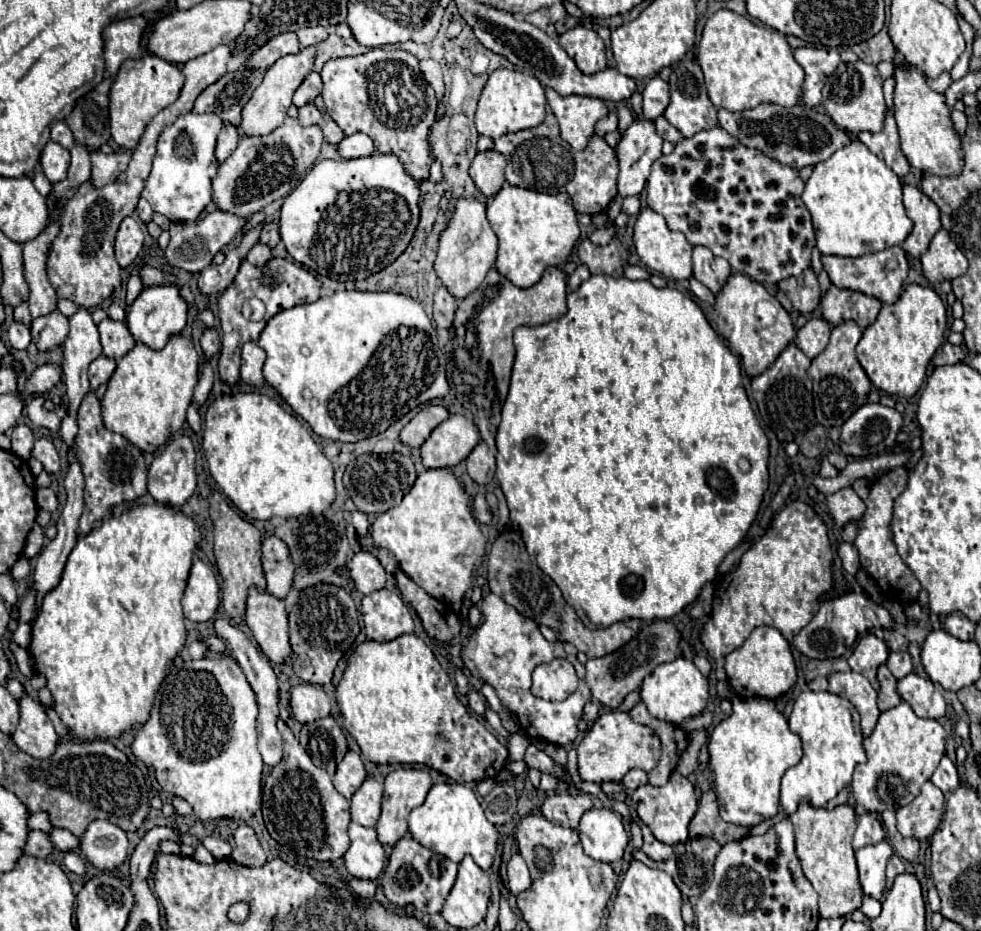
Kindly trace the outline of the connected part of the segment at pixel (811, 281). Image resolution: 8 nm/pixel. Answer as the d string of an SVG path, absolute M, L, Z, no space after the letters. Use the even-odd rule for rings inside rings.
M805 269L799 277L789 277L777 285L801 315L811 315L821 303L821 289L813 269Z

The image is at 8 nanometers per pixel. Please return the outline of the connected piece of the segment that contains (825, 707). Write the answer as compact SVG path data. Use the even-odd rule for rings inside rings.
M803 691L789 715L789 727L803 741L803 759L785 771L781 781L781 807L787 815L795 813L801 801L813 807L825 807L843 787L851 783L857 763L865 763L863 735L859 727L859 713L851 701L833 693Z

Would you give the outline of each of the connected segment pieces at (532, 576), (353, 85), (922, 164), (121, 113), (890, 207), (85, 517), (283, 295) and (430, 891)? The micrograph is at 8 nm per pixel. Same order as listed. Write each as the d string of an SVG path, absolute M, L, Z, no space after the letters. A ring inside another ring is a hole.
M505 531L495 539L493 549L489 553L489 577L487 579L489 579L489 587L495 595L505 599L511 607L515 607L519 613L533 619L535 623L551 627L555 631L557 639L561 639L565 643L573 643L587 657L609 655L635 637L635 631L629 629L625 623L613 623L607 629L585 627L583 621L577 617L575 609L571 605L567 605L567 601L563 599L563 595L561 595L559 587L553 583L553 579L547 577L537 567L535 561L531 561L531 557L527 555L525 543L521 541L521 535L517 531Z
M371 49L365 55L327 61L321 79L325 109L345 135L367 133L379 153L395 153L415 179L429 177L433 159L427 151L427 135L435 123L437 97L421 75L417 57L399 49Z
M909 67L895 69L895 121L899 127L899 139L903 155L909 165L927 175L959 175L963 171L963 141L955 131L951 121L951 107L945 101L945 95L935 93L927 87L925 77Z
M143 55L141 59L127 59L109 93L109 123L115 143L137 143L147 123L165 107L175 103L183 89L183 73L177 65L167 63L155 55Z
M851 139L847 147L841 147L839 151L835 151L835 155L815 165L813 175L809 177L803 191L803 201L813 217L813 227L817 231L817 249L823 255L861 257L867 253L883 251L891 245L901 245L913 229L913 223L903 207L901 191L901 179L883 163L883 159L873 155L859 139Z
M93 391L83 397L83 403L77 411L77 425L79 431L75 435L73 451L83 467L85 475L85 511L79 521L79 533L87 535L113 505L123 501L133 501L147 491L147 467L143 451L129 443L123 435L107 431L101 419L101 401Z
M245 259L239 267L235 281L219 297L219 317L221 317L221 329L223 329L223 345L221 345L221 353L219 353L221 379L227 381L227 385L237 385L237 381L241 377L239 371L241 371L241 347L243 347L243 343L257 341L263 327L267 325L267 321L273 315L277 315L279 311L303 305L303 303L313 303L319 297L321 297L319 279L315 275L311 275L307 269L303 269L301 265L295 265L293 261L287 261L287 259L279 259L279 261L271 259L267 265L255 267ZM249 297L259 297L267 307L267 313L265 313L263 321L259 321L259 323L249 323L241 315L241 305Z
M403 837L393 847L389 863L381 875L381 887L391 905L395 907L413 905L415 911L421 911L423 915L435 915L441 911L443 901L455 883L457 867L459 867L457 863L449 861L443 855L433 853L431 849L417 843L413 837Z

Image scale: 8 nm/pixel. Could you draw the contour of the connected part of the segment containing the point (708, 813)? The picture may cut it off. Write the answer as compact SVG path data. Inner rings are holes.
M711 789L701 795L699 809L689 823L689 839L711 837L719 845L725 845L729 841L739 841L739 839L747 837L749 831L751 831L751 827L733 825L733 823L727 823L721 819L719 807L717 807L717 795Z

